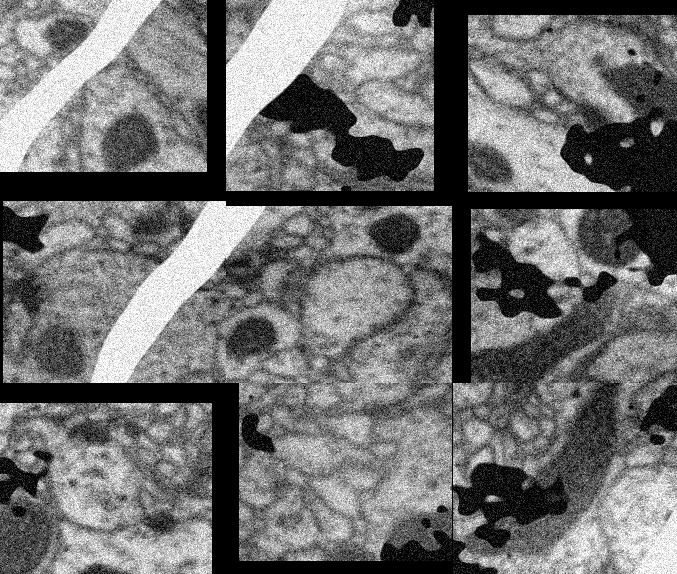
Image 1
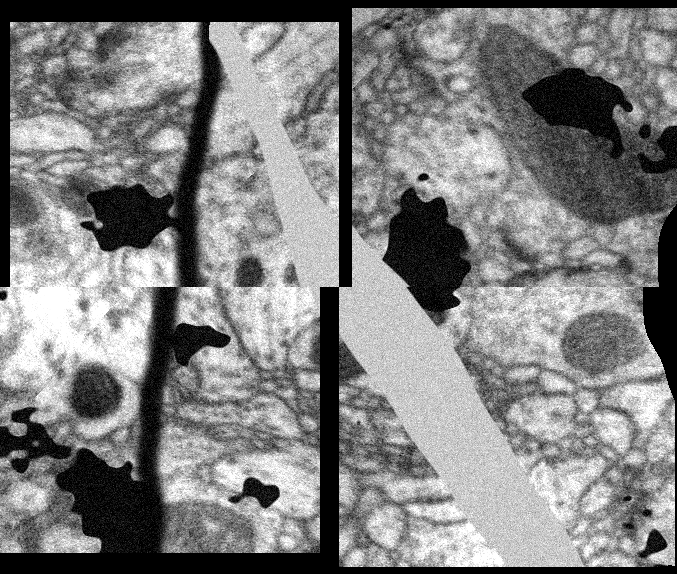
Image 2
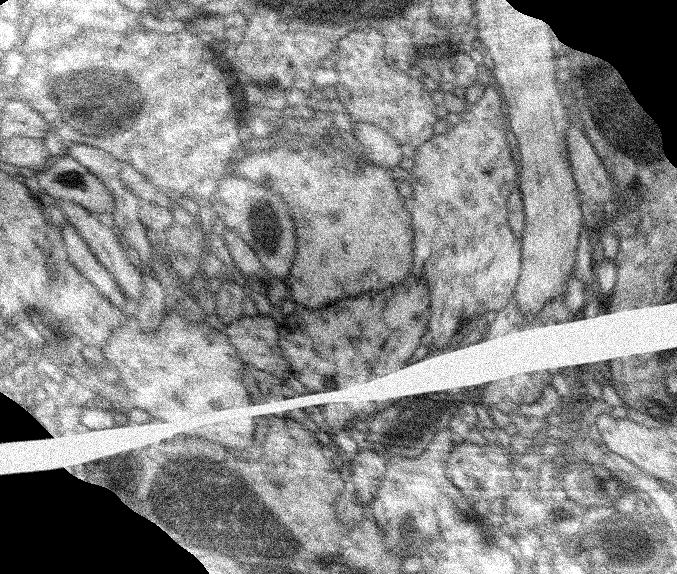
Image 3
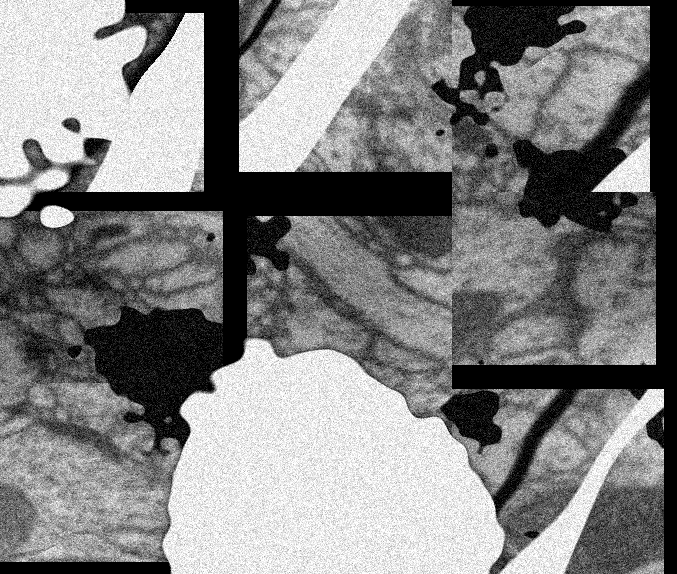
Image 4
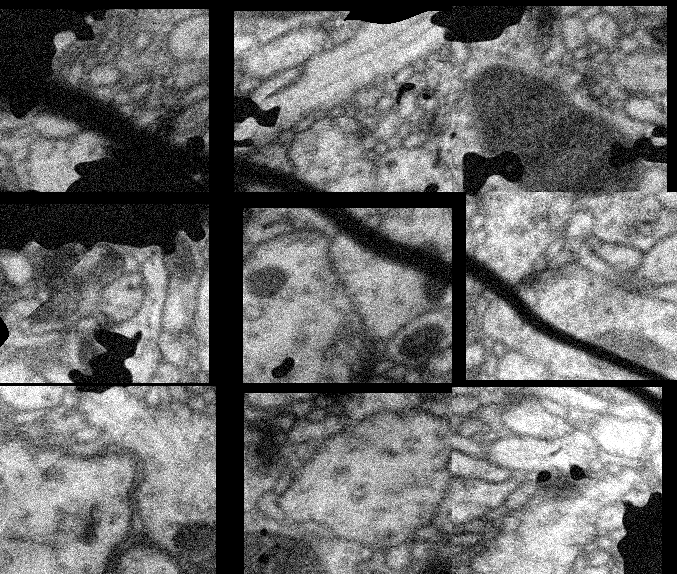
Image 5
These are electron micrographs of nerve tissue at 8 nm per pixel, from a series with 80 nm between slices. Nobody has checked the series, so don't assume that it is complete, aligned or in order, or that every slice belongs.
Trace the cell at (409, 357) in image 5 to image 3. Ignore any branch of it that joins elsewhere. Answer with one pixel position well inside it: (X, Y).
(259, 216)

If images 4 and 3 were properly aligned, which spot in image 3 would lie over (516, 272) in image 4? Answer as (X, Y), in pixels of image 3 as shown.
(312, 536)

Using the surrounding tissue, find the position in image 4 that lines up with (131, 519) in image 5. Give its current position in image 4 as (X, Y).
(550, 293)

